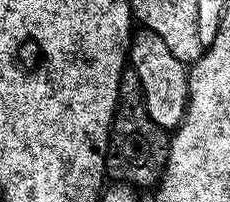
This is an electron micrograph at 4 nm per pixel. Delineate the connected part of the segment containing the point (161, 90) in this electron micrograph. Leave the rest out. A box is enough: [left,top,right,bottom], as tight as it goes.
[128,29,190,132]

